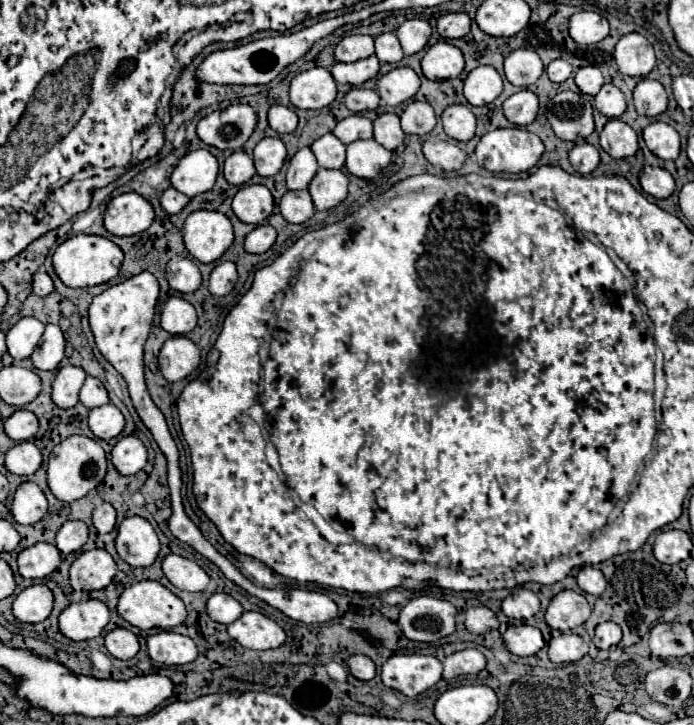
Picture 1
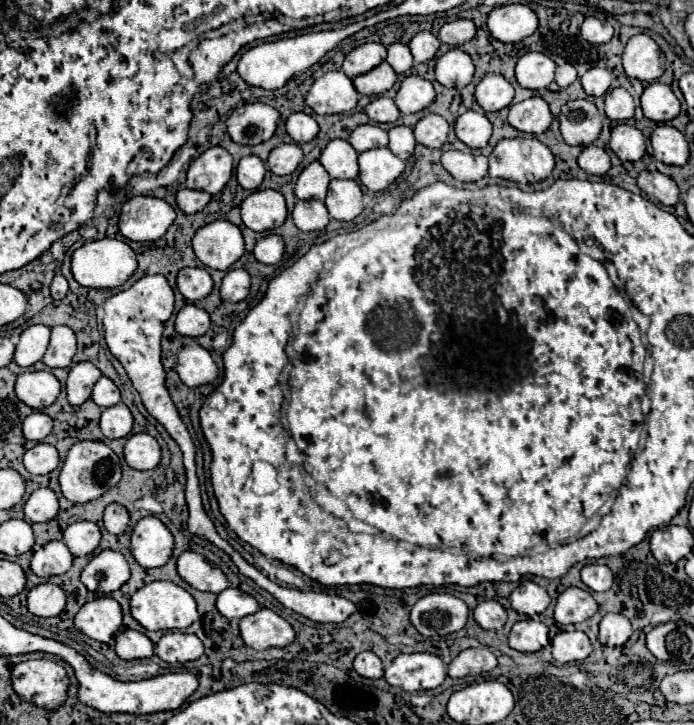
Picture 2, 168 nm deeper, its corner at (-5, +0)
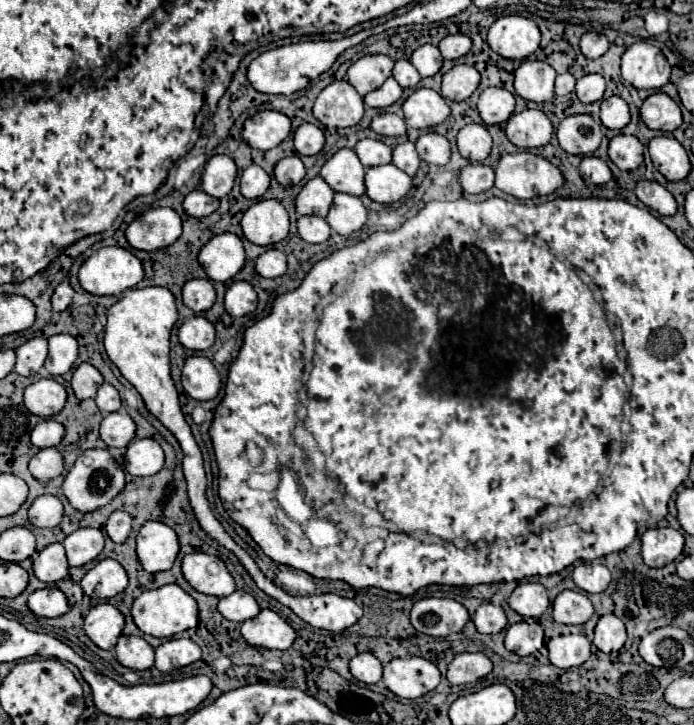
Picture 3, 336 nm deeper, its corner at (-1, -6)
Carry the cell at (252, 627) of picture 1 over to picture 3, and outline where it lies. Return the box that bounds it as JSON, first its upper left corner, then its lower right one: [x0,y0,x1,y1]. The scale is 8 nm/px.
[242,610,296,650]

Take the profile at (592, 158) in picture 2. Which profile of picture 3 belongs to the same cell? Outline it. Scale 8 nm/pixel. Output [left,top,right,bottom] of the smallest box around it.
[580,156,612,184]

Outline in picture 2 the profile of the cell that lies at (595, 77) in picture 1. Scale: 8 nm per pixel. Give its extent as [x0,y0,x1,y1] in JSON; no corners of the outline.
[580,68,612,96]

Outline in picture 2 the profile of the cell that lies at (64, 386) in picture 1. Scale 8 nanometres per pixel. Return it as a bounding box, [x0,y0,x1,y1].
[66,362,102,406]

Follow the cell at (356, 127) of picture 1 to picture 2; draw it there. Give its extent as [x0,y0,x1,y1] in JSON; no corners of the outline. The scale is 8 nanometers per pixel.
[348,124,388,152]

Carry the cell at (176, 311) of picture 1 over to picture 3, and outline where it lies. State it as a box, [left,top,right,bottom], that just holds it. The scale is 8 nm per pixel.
[178,316,216,350]

